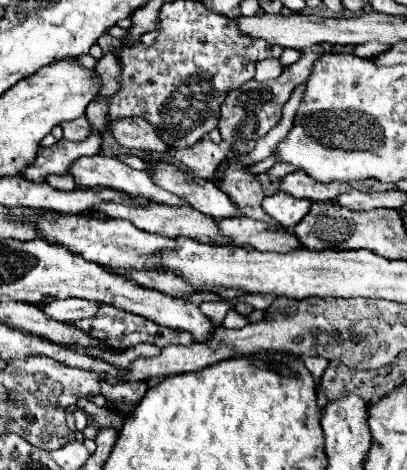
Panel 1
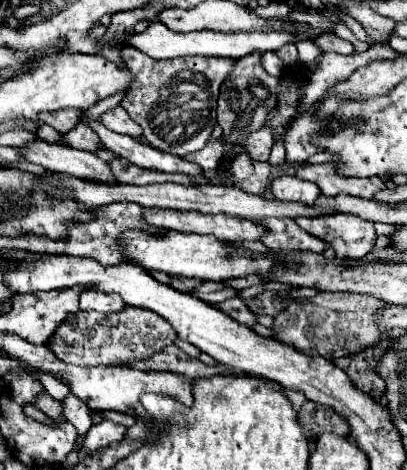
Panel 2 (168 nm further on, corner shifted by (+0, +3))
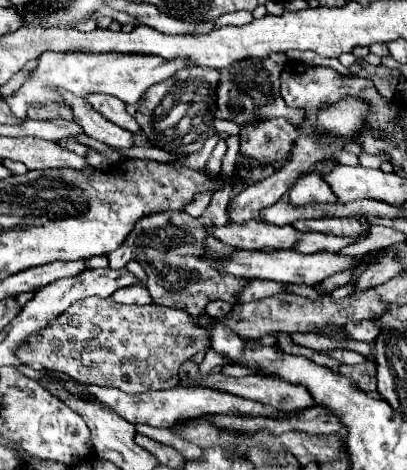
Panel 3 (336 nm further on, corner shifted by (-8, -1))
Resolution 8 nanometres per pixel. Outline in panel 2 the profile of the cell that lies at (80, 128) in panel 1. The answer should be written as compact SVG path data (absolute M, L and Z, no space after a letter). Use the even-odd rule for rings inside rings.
M64 108L64 110L56 110L56 112L44 112L44 114L40 114L40 120L44 124L50 124L56 132L66 134L80 122L80 114L82 112L76 108Z

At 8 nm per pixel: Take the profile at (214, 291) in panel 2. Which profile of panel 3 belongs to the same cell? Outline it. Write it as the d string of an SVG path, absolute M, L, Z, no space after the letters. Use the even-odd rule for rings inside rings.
M252 280L244 292L240 294L240 302L252 302L252 300L260 300L260 298L270 298L272 294L280 294L284 292L280 282L256 282Z

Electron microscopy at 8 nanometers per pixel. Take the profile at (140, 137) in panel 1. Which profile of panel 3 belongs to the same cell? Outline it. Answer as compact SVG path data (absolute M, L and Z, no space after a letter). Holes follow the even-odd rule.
M90 94L86 98L106 120L118 124L120 128L128 130L128 132L138 132L140 126L134 122L134 118L126 112L126 104L120 102L118 98L112 98L112 96L104 96L104 94Z

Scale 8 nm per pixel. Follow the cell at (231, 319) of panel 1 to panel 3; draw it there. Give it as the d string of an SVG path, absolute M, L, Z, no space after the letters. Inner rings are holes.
M333 350L328 352L332 358L336 358L341 364L355 365L362 363L365 357L352 351L348 350Z

